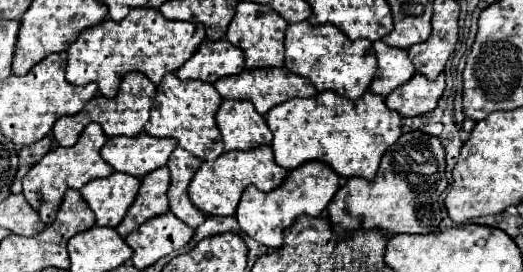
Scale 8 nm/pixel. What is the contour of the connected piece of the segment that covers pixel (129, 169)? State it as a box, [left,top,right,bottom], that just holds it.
[101,133,175,179]

